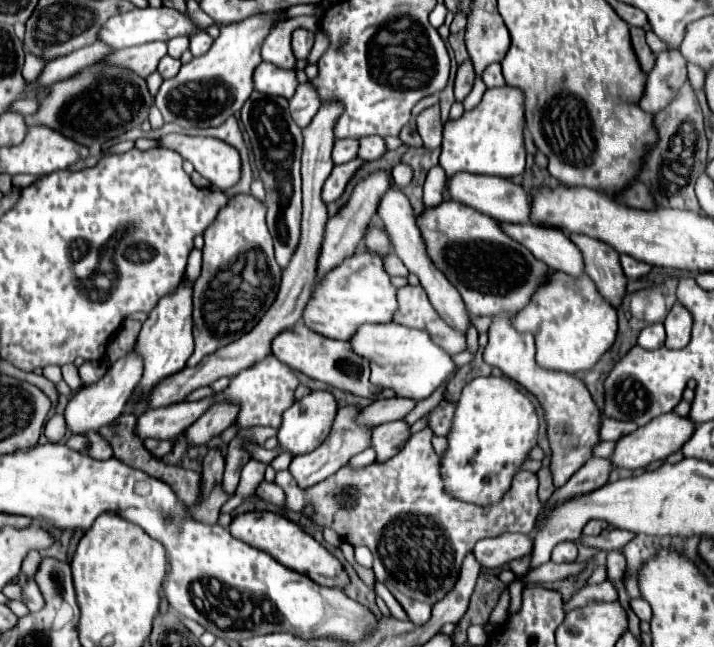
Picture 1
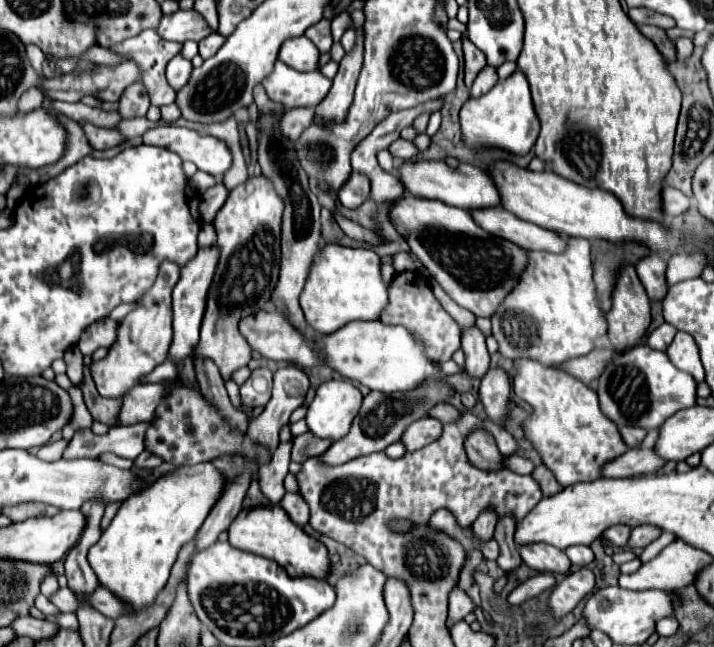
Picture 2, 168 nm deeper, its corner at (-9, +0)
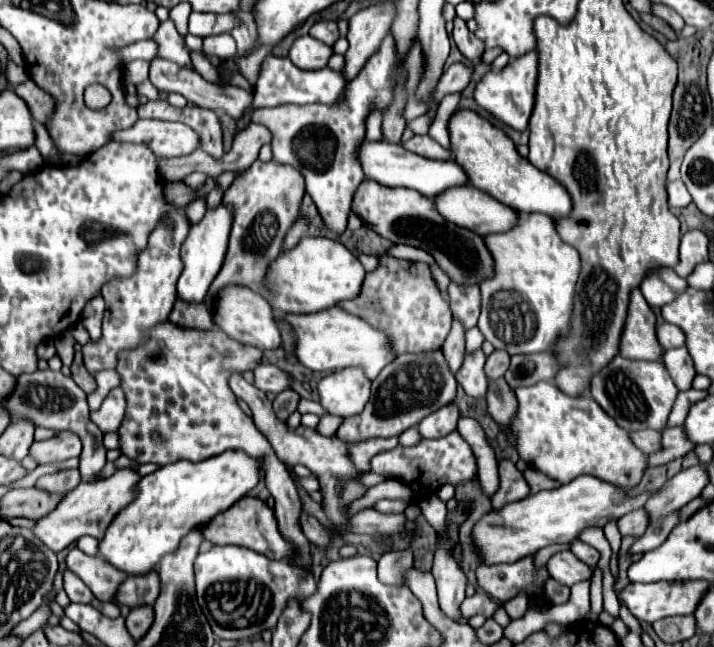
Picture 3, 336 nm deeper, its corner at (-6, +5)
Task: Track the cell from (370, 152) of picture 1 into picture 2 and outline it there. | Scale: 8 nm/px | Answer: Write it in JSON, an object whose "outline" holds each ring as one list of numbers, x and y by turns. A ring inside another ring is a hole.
{"outline":[[397,138,389,146,389,150,391,150,393,158,397,158,397,160,409,160,409,158,413,158,413,156,419,154,419,148,411,140,403,140,403,138]]}

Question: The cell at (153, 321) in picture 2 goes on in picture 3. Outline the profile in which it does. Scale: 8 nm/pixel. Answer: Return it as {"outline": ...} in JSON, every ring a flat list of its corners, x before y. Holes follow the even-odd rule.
{"outline":[[172,211,172,215,168,215,168,219,164,219,164,223,156,227,156,231,152,231,148,247,138,255,136,275,132,275,132,279,112,281,104,285,102,297,106,301,106,311,102,323,102,337,98,343,86,343,82,347,88,373,96,375,98,371,116,369,120,351,138,349,150,339,150,329,168,321,168,315,176,303,176,281,182,273,180,245,184,243,188,229,190,225,186,215,182,211]]}

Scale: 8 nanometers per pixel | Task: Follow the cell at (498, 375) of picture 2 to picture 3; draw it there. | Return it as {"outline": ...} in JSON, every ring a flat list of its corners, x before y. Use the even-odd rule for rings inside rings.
{"outline":[[494,351,488,359,486,359,486,377,488,379,500,379,504,377,506,369,508,369,508,363,510,363,510,357,506,351]]}

